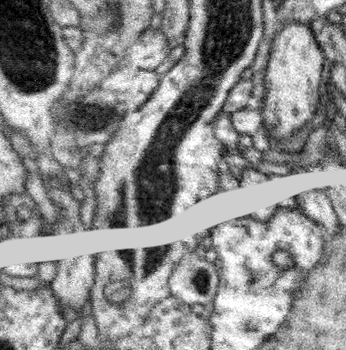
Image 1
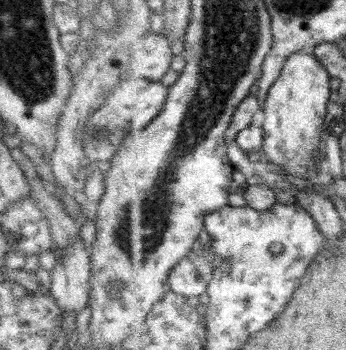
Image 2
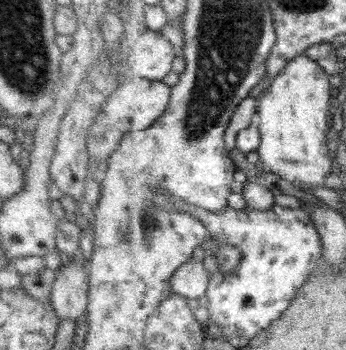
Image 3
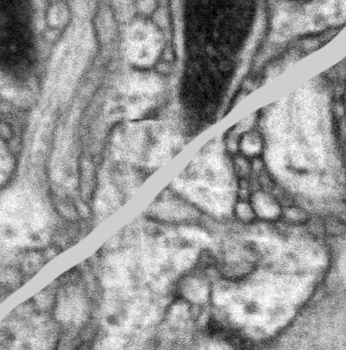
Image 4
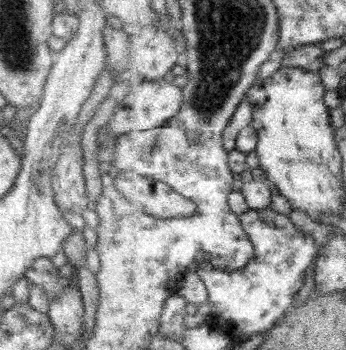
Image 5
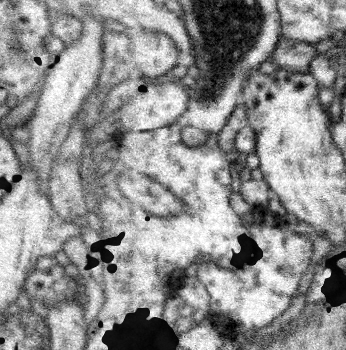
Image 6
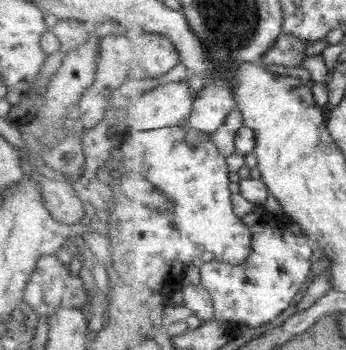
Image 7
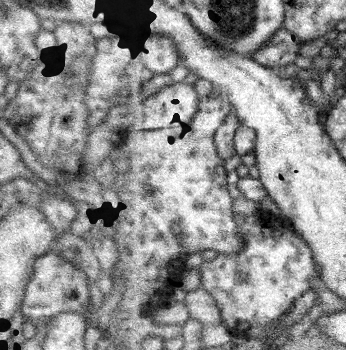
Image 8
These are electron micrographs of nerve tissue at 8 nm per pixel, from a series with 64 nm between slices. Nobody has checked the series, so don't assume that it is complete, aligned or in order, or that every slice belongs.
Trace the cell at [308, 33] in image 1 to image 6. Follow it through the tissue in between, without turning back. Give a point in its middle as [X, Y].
[297, 153]

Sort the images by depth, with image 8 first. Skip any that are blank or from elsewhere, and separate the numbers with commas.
8, 7, 6, 5, 4, 3, 2, 1

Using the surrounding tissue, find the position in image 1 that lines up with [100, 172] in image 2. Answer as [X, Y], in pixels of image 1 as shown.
[94, 153]

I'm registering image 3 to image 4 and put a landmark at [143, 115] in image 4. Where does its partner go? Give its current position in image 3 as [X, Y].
[151, 125]

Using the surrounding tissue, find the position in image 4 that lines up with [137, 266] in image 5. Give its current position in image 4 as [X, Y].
[142, 272]

